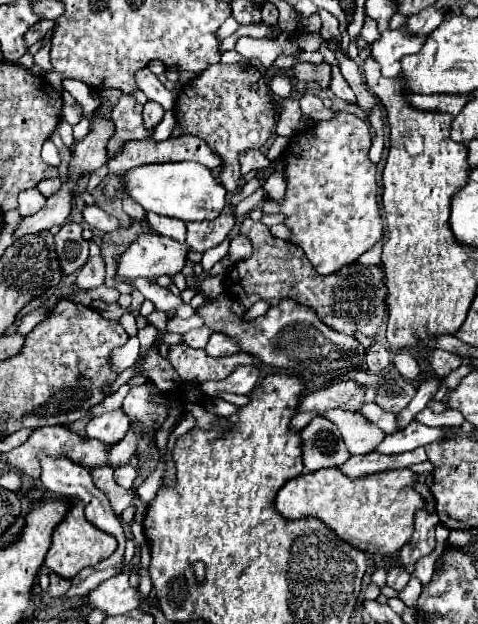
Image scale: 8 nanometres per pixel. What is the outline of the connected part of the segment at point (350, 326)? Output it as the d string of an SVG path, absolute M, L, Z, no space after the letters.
M246 217L242 223L240 223L240 233L246 235L252 245L254 245L254 253L250 259L246 261L240 261L236 263L226 279L224 279L224 287L226 287L226 281L230 283L238 283L242 287L242 291L230 291L230 295L234 295L240 303L244 303L244 307L252 307L256 301L268 301L270 305L276 305L278 301L282 299L294 299L302 305L308 305L310 309L316 311L316 315L320 317L322 323L326 323L328 327L332 327L334 331L340 331L340 333L346 333L346 335L354 335L356 331L364 333L366 337L374 337L384 321L384 303L386 303L386 285L384 285L384 277L382 277L382 267L380 265L346 265L342 267L338 273L332 273L332 275L320 275L314 271L312 263L308 261L308 257L302 253L302 249L298 245L292 245L288 241L282 241L282 239L276 239L266 225L262 225L260 221L252 221L250 217Z

